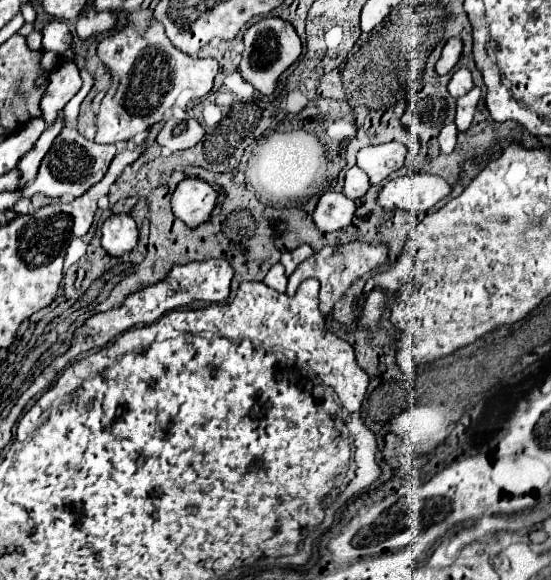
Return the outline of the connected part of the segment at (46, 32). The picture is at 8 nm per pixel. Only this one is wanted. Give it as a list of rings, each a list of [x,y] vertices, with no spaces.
[[[51,21],[43,27],[43,49],[53,51],[57,57],[63,57],[63,53],[71,47],[71,29],[65,21]]]

